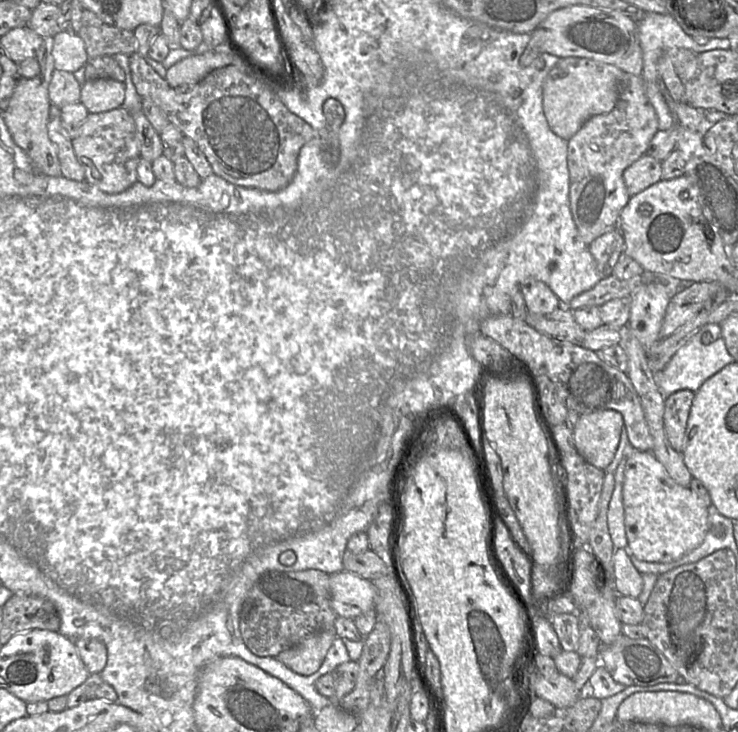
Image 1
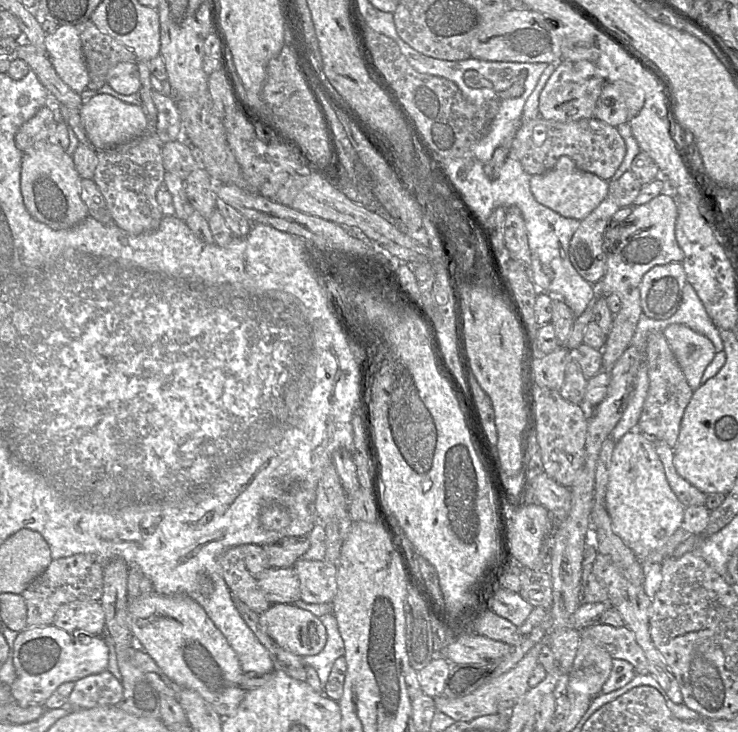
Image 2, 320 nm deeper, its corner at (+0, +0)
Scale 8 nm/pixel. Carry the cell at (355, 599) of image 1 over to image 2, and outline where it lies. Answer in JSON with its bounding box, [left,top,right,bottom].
[259,567,300,605]

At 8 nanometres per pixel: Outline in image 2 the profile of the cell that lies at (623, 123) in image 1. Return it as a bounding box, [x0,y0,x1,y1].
[569,180,620,284]

